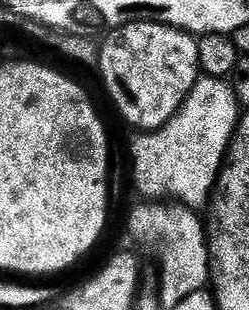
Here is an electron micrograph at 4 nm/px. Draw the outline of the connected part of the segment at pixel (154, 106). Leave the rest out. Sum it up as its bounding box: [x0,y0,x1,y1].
[99,21,199,133]

